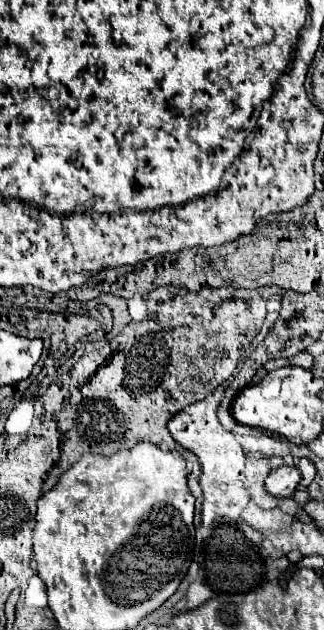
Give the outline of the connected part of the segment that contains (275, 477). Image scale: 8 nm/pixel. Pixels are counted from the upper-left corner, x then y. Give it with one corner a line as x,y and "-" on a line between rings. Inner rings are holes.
279,466
269,472
265,478
265,488
275,498
291,498
297,484
301,480
301,474
295,466

